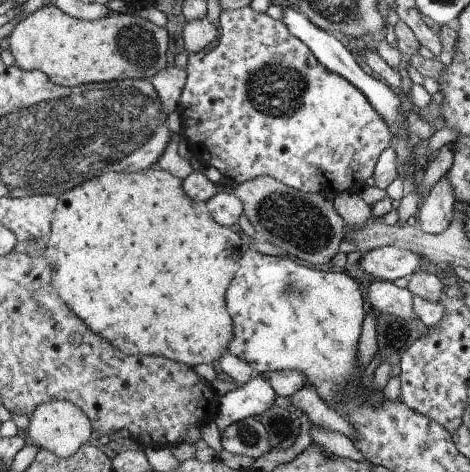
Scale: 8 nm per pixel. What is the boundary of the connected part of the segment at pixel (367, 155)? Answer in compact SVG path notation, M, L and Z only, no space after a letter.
M243 7L235 10L221 10L219 13L219 40L217 46L209 52L195 52L188 54L185 66L185 84L181 89L177 110L181 118L180 136L185 138L189 152L202 166L213 166L219 171L222 180L238 185L247 180L253 180L257 176L271 176L275 180L301 192L315 192L330 201L341 192L356 192L364 185L365 180L371 177L377 164L379 154L390 146L391 133L383 117L377 114L371 103L363 96L363 93L345 78L335 72L327 70L313 53L299 40L295 38L281 20L269 17L266 12L258 12L253 8Z

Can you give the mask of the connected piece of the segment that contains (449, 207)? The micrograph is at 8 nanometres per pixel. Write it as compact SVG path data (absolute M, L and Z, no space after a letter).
M445 173L418 204L419 230L427 234L443 232L452 221L453 203L453 192Z

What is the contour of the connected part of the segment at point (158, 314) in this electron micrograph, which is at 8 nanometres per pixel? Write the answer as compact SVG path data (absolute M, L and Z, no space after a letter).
M150 167L135 174L125 174L125 172L106 172L99 176L93 176L85 180L83 184L62 192L57 196L55 210L53 210L50 231L45 241L47 251L43 254L44 259L50 264L50 279L53 290L65 302L67 308L73 312L81 322L91 330L101 336L101 340L109 342L113 348L119 352L131 354L133 356L163 356L167 360L181 362L189 368L197 364L211 364L217 362L227 351L227 344L231 340L232 320L224 305L225 288L233 280L235 270L237 270L239 259L241 258L241 238L238 233L230 230L229 227L221 226L213 220L211 214L207 212L204 202L191 200L187 194L181 190L181 181L178 177L173 178L169 171L157 167Z

